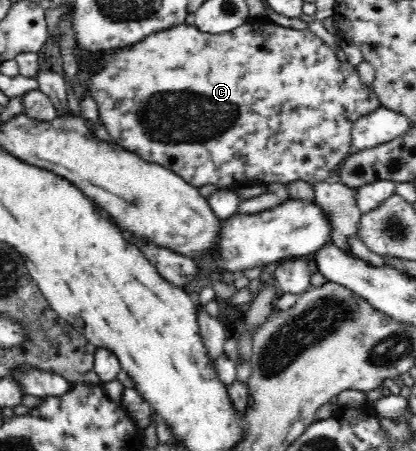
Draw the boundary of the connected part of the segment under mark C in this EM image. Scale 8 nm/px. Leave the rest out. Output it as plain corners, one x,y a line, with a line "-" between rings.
249,21
235,30
221,34
201,32
195,25
179,24
175,28
155,32
143,42
107,52
107,63
100,65
100,72
94,75
92,84
93,97
97,102
101,123
107,128
112,141
119,147
133,152
149,164
163,165
171,172
181,176
187,184
199,188
213,184
218,188
236,186
262,181
265,183
289,183
304,180
308,183
334,178
338,166
349,155
351,132
355,121
382,107
380,99
371,86
367,86
357,72
356,66
341,60
333,48
308,29
296,29
281,26
275,22
259,23

